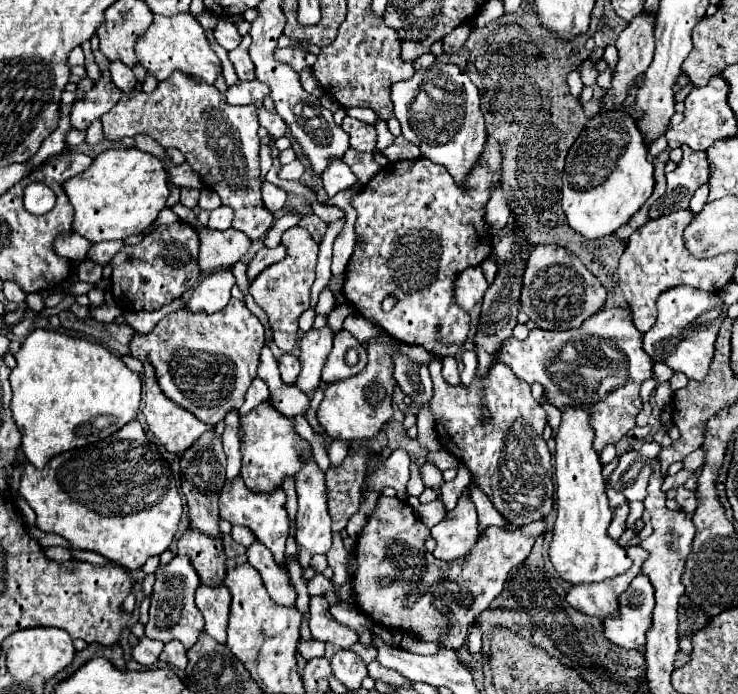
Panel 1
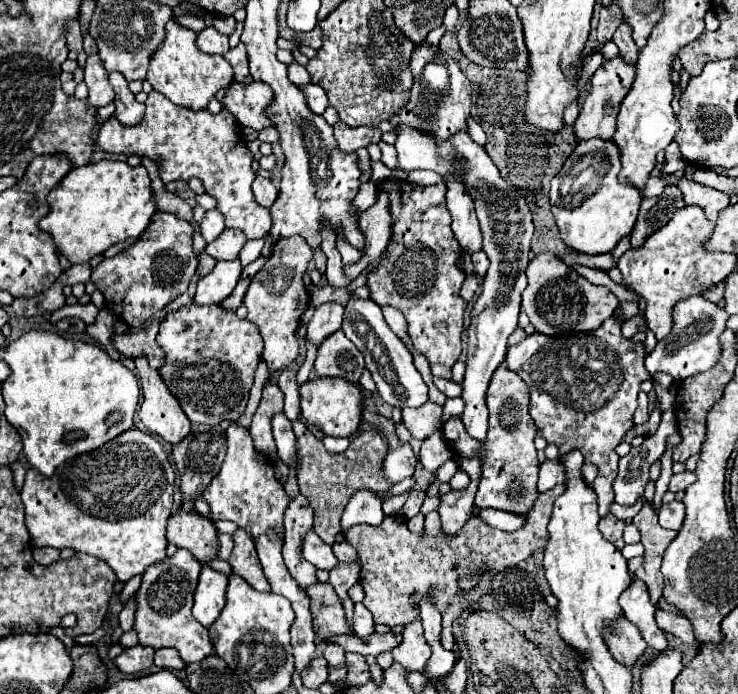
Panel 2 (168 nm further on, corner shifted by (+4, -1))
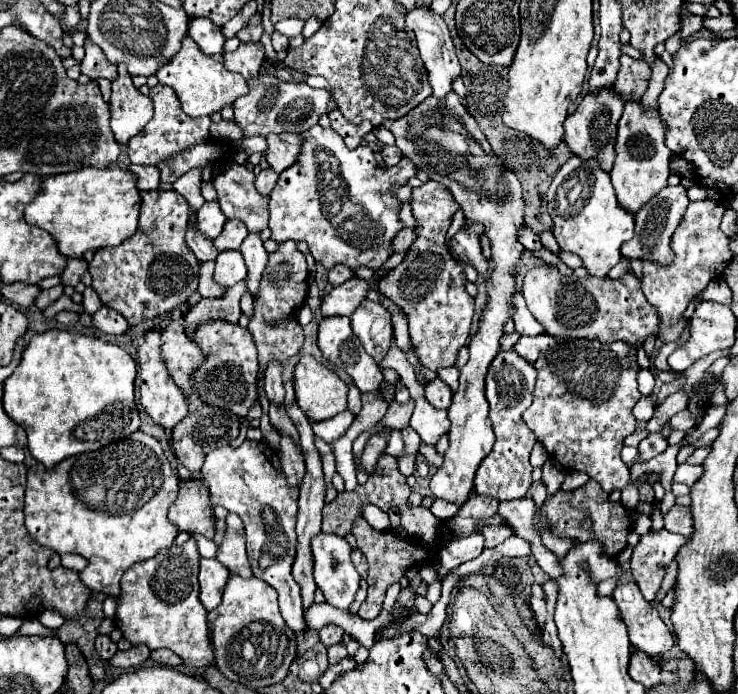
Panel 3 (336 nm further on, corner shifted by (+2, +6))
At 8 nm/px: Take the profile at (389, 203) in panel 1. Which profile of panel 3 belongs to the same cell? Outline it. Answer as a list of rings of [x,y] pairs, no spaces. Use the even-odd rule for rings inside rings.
[[[429,180],[419,188],[413,188],[411,210],[415,216],[417,238],[405,252],[405,260],[379,280],[379,292],[405,310],[411,342],[423,366],[437,372],[439,368],[457,362],[457,354],[467,342],[475,312],[473,298],[465,292],[465,272],[445,246],[447,228],[459,206],[445,186]]]

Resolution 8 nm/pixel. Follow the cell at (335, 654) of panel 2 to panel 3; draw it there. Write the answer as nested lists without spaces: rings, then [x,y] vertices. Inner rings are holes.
[[[325,626],[323,630],[319,630],[319,638],[325,646],[335,646],[335,644],[341,644],[343,630],[339,626]]]

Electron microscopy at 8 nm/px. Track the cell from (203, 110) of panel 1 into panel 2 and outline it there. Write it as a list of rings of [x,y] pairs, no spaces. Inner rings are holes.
[[[157,91],[149,93],[145,107],[145,119],[137,127],[121,127],[117,119],[109,117],[99,131],[99,147],[107,153],[139,155],[155,161],[163,183],[199,177],[205,191],[217,199],[217,209],[223,213],[227,227],[241,229],[247,239],[265,237],[271,227],[269,211],[263,209],[251,193],[251,183],[255,179],[251,169],[253,155],[241,139],[237,119],[233,119],[227,109],[219,115],[211,115],[209,111],[189,111],[185,107],[177,107]]]

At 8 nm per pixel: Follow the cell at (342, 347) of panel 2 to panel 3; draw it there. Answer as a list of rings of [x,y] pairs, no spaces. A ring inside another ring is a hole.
[[[345,316],[323,318],[319,322],[317,344],[319,344],[319,350],[321,350],[323,358],[329,364],[333,364],[335,368],[347,372],[355,380],[355,386],[361,392],[377,392],[379,390],[379,384],[383,382],[383,374],[381,374],[379,366],[375,364],[375,360],[367,352],[363,352],[363,346],[361,346],[361,342],[357,338],[355,338],[355,350],[353,350],[353,330],[349,326],[349,318],[345,318]]]

